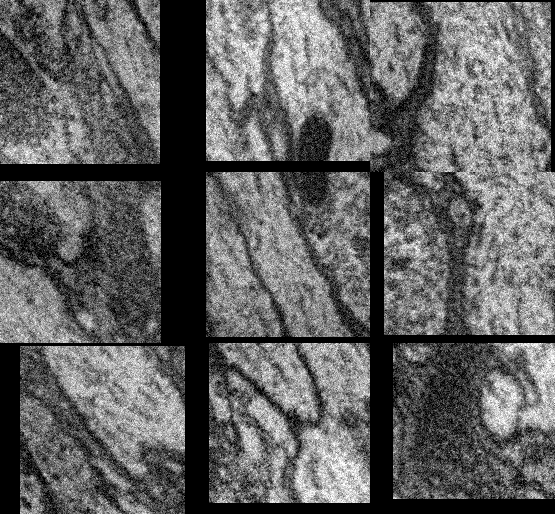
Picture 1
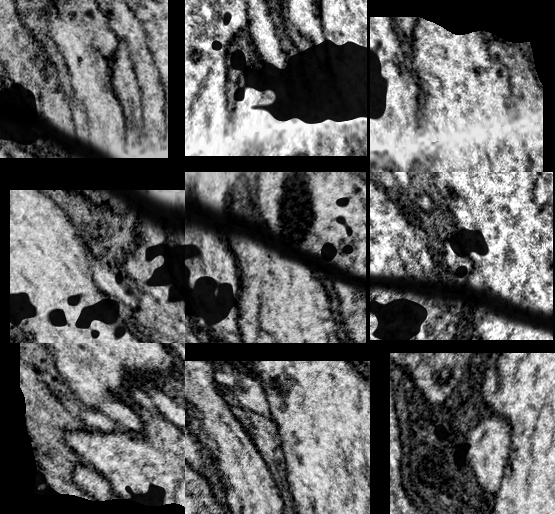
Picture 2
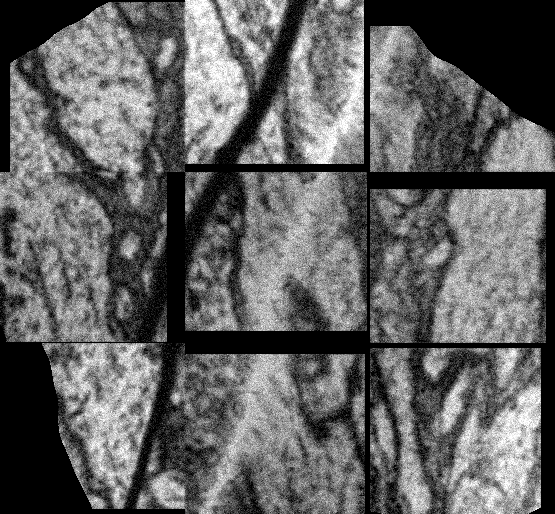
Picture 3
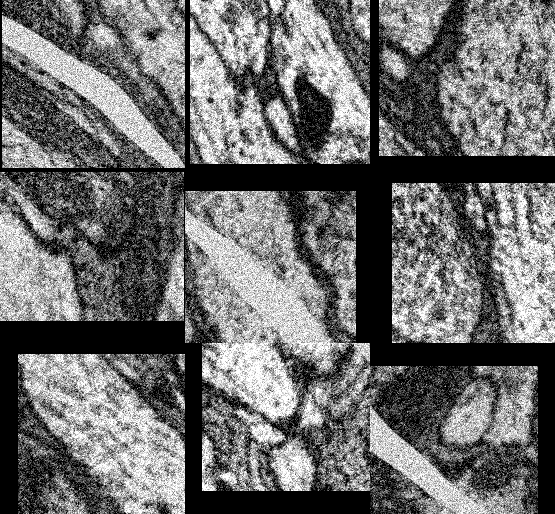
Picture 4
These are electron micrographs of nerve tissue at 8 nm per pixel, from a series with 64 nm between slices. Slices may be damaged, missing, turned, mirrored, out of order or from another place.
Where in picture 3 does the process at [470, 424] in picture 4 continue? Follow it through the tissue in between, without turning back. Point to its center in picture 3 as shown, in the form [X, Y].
[180, 495]

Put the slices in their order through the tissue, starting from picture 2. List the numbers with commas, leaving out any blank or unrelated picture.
2, 3, 1, 4

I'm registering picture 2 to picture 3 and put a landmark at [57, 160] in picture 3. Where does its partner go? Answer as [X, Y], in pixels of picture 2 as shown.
[438, 116]

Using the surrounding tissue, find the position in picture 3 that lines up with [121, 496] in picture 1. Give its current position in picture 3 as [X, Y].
[519, 408]

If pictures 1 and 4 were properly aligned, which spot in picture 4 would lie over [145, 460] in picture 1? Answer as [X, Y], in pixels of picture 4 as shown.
[127, 487]

